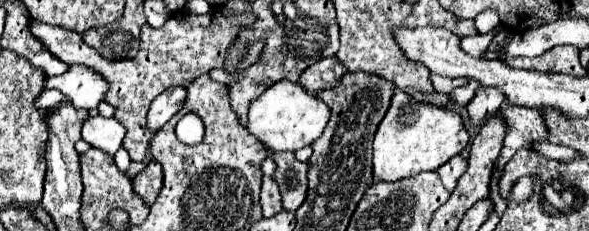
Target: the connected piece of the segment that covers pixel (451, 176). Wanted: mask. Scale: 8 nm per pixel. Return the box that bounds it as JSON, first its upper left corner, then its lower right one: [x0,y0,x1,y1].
[437,155,467,191]

